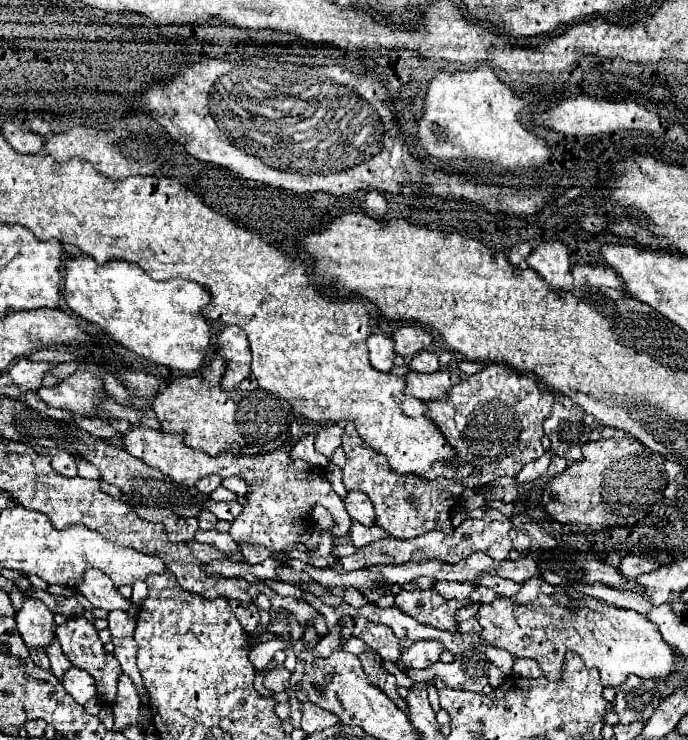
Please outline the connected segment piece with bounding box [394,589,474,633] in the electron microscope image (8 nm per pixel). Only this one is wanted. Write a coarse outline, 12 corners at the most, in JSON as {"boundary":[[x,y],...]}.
{"boundary":[[402,589],[394,607],[422,625],[458,632],[470,599],[446,601],[434,589]]}

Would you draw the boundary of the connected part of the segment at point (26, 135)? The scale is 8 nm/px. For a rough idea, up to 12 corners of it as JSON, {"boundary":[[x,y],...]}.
{"boundary":[[8,123],[6,141],[18,153],[44,153],[44,137]]}

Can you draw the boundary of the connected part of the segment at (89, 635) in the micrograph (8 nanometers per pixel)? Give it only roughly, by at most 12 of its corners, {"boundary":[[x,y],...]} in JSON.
{"boundary":[[84,617],[56,627],[64,655],[96,679],[98,701],[112,707],[120,663]]}

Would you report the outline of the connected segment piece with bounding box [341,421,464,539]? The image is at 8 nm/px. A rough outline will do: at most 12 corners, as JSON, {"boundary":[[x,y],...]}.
{"boundary":[[345,425],[344,487],[396,539],[452,533],[464,485],[396,475]]}

